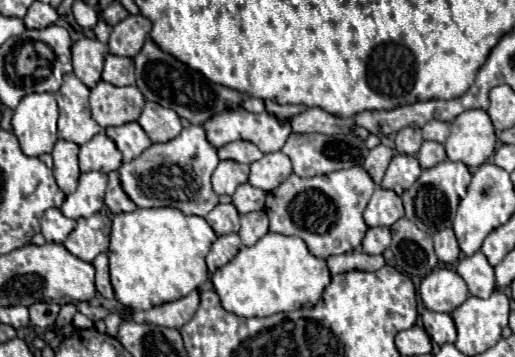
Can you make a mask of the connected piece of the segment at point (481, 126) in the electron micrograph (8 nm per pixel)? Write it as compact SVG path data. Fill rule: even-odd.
M466 110L450 124L450 136L444 148L450 160L476 168L494 154L494 144L496 134L488 114L484 110Z

